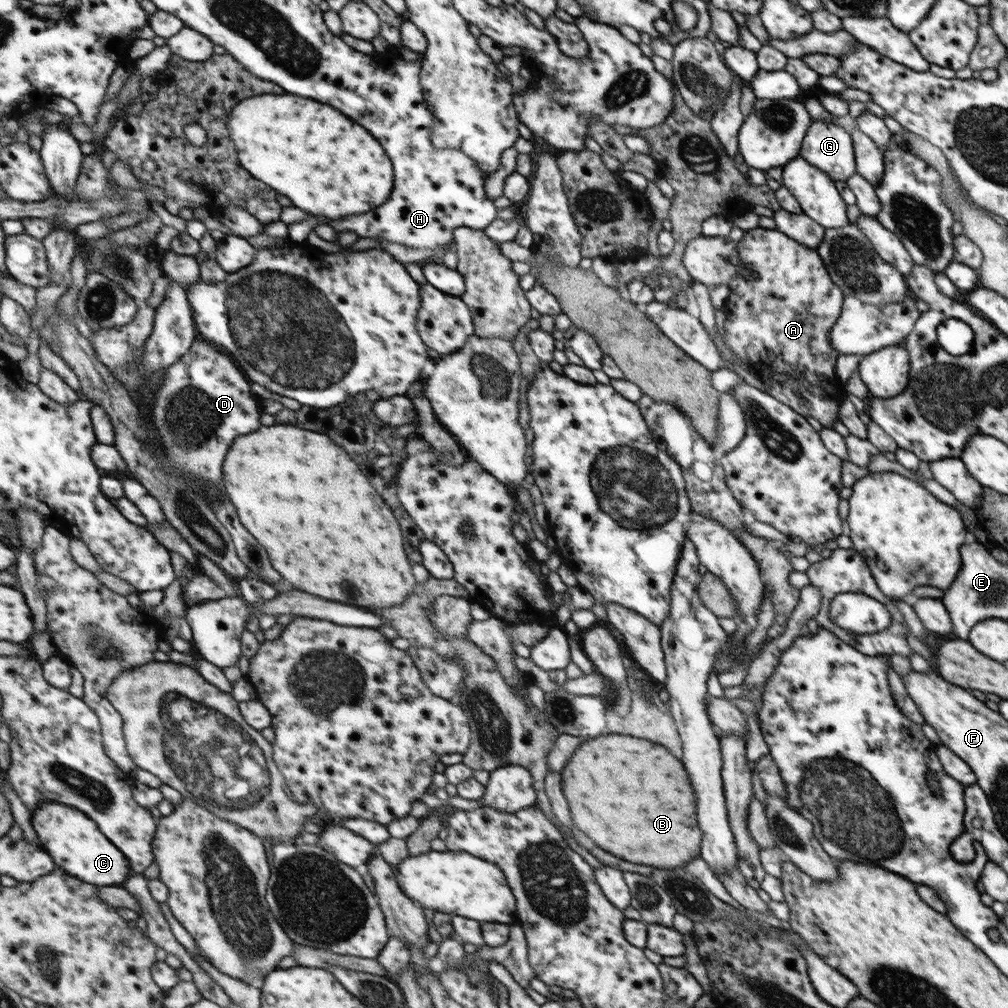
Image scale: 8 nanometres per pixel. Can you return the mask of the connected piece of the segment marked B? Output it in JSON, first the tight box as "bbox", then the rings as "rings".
{"bbox":[562,734,702,868],"rings":[[[608,734],[608,736],[598,736],[594,740],[582,742],[580,748],[574,752],[574,756],[566,762],[564,770],[562,770],[562,792],[564,798],[570,804],[570,812],[574,818],[574,824],[592,840],[596,840],[596,844],[600,844],[600,848],[604,848],[606,852],[612,852],[614,856],[620,856],[622,860],[634,862],[634,864],[646,864],[646,866],[660,866],[660,868],[676,868],[685,867],[690,858],[694,858],[696,854],[700,854],[700,838],[702,832],[696,824],[696,800],[694,800],[694,790],[690,786],[690,780],[686,782],[686,770],[682,766],[682,762],[678,758],[672,756],[670,760],[670,752],[664,746],[652,744],[648,740],[638,740],[634,736],[620,736],[620,734]]]}

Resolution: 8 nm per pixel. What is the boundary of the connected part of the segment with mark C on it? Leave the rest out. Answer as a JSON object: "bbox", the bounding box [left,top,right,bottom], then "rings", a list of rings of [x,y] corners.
{"bbox":[34,801,132,887],"rings":[[[44,801],[34,812],[34,823],[45,850],[66,872],[102,887],[122,887],[132,877],[130,858],[112,842],[111,837],[104,834],[96,820],[79,808],[60,801]]]}

